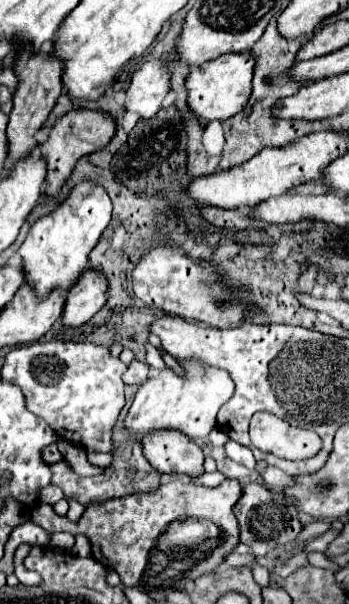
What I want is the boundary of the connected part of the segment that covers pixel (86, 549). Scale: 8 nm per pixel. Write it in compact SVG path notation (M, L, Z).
M83 535L75 536L75 545L71 552L79 557L89 557L91 555L91 544L88 538Z

